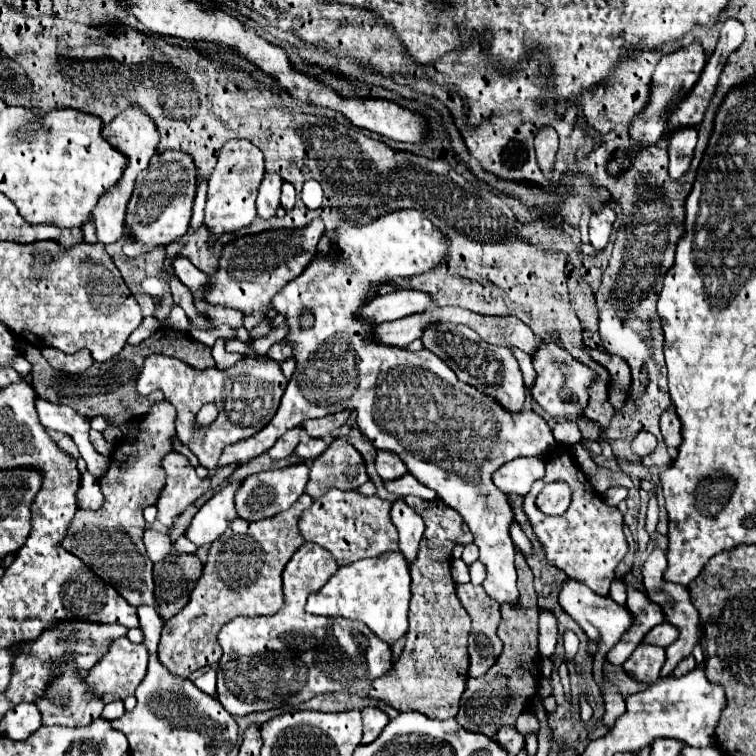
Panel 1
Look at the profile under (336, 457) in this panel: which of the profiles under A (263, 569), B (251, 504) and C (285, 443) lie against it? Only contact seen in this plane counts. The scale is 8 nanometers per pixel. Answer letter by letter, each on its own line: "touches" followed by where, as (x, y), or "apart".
A: touches (309, 495)
B: touches (308, 478)
C: apart

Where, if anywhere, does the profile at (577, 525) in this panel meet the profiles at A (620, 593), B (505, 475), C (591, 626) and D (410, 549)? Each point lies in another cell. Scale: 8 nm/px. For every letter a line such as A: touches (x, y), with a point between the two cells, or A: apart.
A: touches (610, 586)
B: touches (537, 480)
C: touches (588, 586)
D: apart

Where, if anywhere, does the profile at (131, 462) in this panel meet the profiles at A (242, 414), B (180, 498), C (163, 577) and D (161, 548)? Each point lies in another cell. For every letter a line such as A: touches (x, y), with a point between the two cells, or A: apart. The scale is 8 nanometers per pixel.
A: touches (175, 412)
B: touches (165, 474)
C: touches (153, 584)
D: touches (144, 545)

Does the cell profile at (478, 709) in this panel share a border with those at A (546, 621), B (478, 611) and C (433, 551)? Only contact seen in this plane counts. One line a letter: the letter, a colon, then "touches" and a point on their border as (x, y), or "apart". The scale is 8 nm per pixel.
A: touches (537, 635)
B: touches (501, 642)
C: touches (461, 696)

